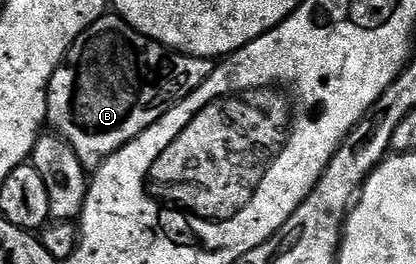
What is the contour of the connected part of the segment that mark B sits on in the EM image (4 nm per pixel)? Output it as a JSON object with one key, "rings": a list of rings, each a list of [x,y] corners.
{"rings":[[[119,16],[99,18],[78,36],[64,57],[64,63],[56,69],[50,80],[47,125],[67,140],[86,168],[101,166],[114,152],[118,152],[118,148],[150,128],[150,124],[157,122],[171,106],[190,96],[190,92],[198,89],[212,75],[213,69],[213,59],[179,54],[167,46],[151,42],[127,26]]]}

